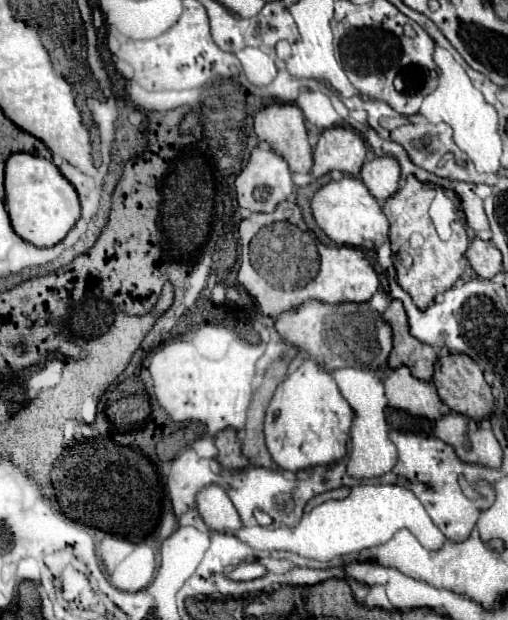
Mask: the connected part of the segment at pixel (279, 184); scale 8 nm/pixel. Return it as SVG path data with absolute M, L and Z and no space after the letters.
M256 147L250 155L250 161L246 163L246 167L240 171L240 175L236 177L236 197L238 197L238 205L252 211L252 213L272 213L276 211L276 207L290 199L294 187L292 187L292 173L286 165L286 161L282 157L276 157L276 153L272 151L264 151L260 147Z

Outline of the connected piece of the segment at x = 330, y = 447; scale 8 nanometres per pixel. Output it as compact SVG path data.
M306 359L276 389L264 421L266 447L278 467L284 471L302 471L316 465L330 465L346 457L348 433L354 411L340 395L330 373L322 371L316 361Z

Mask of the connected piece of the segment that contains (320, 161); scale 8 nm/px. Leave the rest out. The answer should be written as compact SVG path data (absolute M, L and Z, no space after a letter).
M332 127L320 135L314 149L312 175L322 177L330 171L358 175L366 159L366 143L350 127Z

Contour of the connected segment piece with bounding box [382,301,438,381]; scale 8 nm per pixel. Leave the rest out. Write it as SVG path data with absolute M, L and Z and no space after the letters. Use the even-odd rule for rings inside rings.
M392 301L390 307L384 311L382 319L392 327L394 349L388 355L388 367L408 367L412 375L420 381L430 381L436 363L436 351L430 345L416 341L408 331L408 317L404 311L402 301Z

